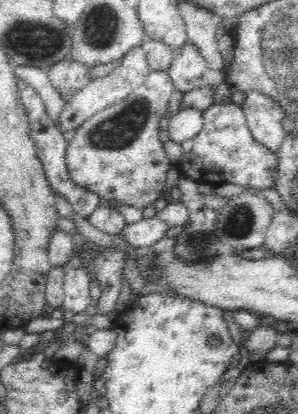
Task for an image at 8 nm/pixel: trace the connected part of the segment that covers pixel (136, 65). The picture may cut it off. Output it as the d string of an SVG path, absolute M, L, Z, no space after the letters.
M141 46L131 49L121 58L121 64L107 76L95 78L90 84L87 84L82 90L71 96L69 102L65 102L61 114L59 114L59 124L57 127L66 135L71 134L78 126L81 126L85 120L93 116L96 112L111 106L114 102L123 100L127 95L131 94L135 88L138 88L145 82L147 76L151 74L151 70L145 59L145 53Z

